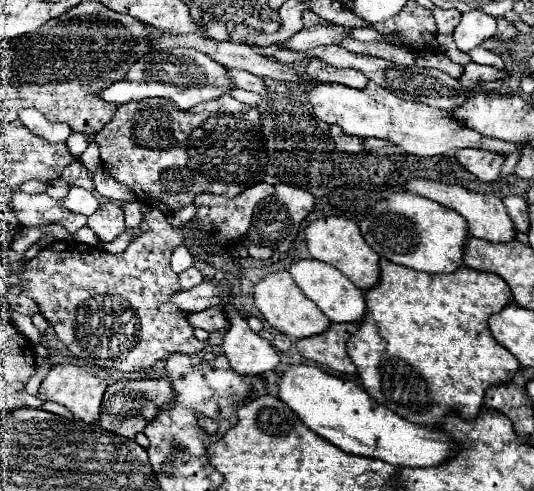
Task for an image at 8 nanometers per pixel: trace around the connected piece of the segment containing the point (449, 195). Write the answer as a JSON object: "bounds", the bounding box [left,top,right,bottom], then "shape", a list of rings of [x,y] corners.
{"bounds":[406,179,516,243],"shape":[[[412,179],[406,183],[408,191],[416,193],[416,195],[422,195],[422,197],[428,197],[448,209],[454,209],[458,211],[462,217],[466,217],[468,221],[468,227],[470,227],[470,235],[472,237],[478,237],[478,239],[486,239],[486,241],[492,241],[492,243],[508,243],[516,237],[516,229],[514,229],[514,223],[502,203],[500,197],[494,197],[494,195],[482,195],[482,193],[472,193],[460,185],[450,185],[450,183],[444,183],[444,181],[428,181],[428,179]]]}

